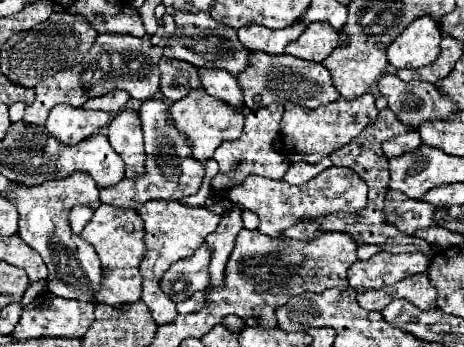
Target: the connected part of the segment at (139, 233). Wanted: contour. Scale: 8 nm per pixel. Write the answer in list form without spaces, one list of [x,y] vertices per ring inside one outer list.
[[[99,205],[93,219],[81,231],[81,237],[87,239],[101,253],[101,263],[105,271],[103,289],[95,295],[97,303],[135,303],[141,299],[141,275],[139,265],[145,253],[143,243],[143,221],[135,209],[123,209],[115,205]]]

